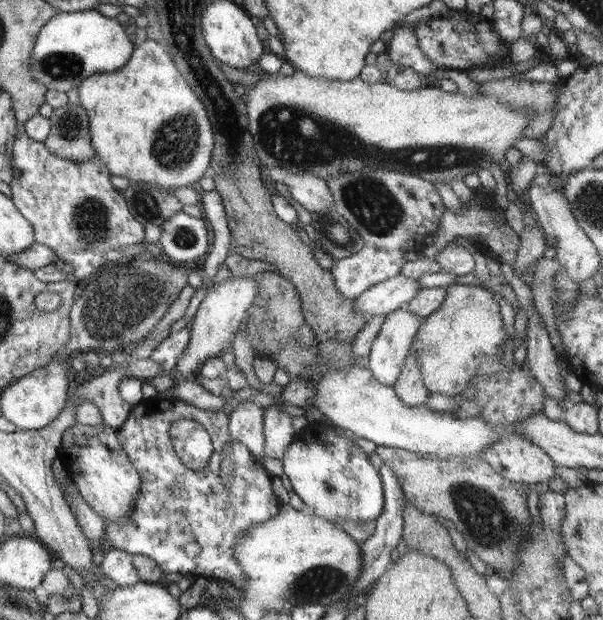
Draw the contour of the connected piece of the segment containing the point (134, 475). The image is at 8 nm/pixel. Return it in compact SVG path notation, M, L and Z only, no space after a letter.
M75 424L63 432L60 456L65 462L64 466L69 480L76 485L80 496L90 505L97 513L100 513L105 519L124 522L128 519L130 509L134 504L135 498L141 491L142 484L140 473L131 463L127 452L123 449L118 440L118 433L115 428L105 425L81 425Z

